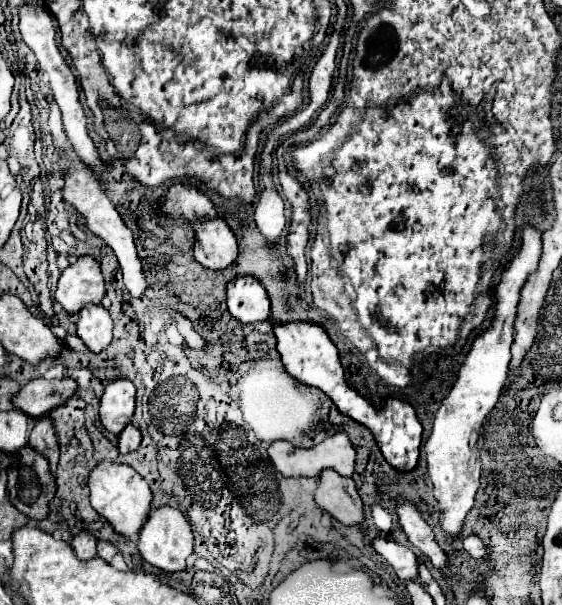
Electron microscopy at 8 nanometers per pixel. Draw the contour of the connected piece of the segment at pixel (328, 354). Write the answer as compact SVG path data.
M291 321L291 323L279 323L273 327L277 333L277 347L283 359L285 369L289 375L293 375L297 381L317 387L323 393L327 393L333 403L341 409L341 413L353 417L355 421L363 423L375 437L383 457L397 469L397 471L409 471L417 465L419 459L419 443L421 443L421 423L415 415L415 409L399 399L385 399L381 407L373 405L369 399L361 397L355 393L343 377L343 367L339 363L339 351L325 333L323 327L313 325L313 323L301 323L301 321Z

